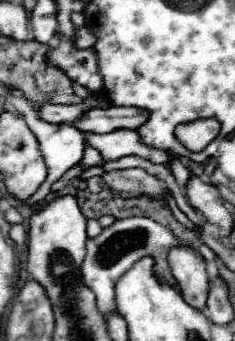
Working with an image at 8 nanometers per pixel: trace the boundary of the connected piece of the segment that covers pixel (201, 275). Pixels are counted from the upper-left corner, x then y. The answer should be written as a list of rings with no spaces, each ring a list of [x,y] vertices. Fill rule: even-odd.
[[[179,244],[169,248],[167,262],[183,294],[183,300],[193,308],[203,310],[209,292],[209,276],[205,270],[203,256],[195,248],[187,244]]]

